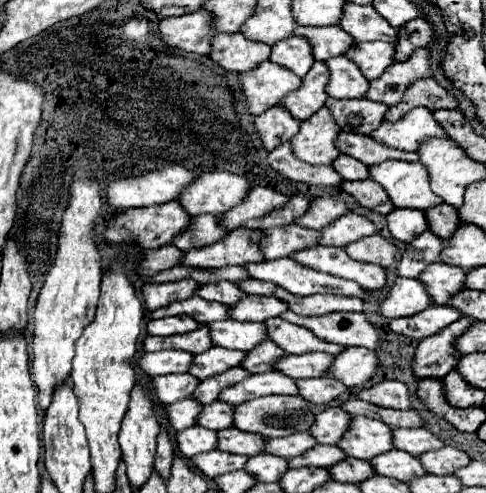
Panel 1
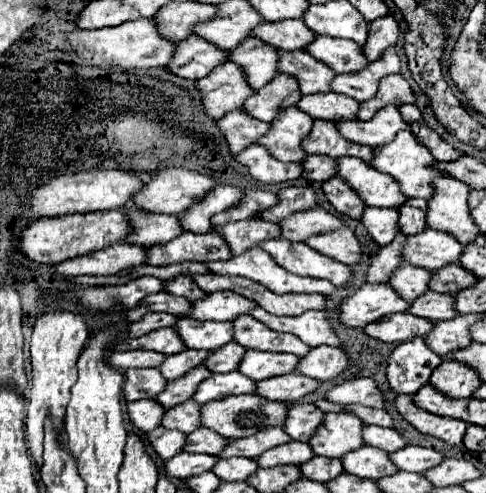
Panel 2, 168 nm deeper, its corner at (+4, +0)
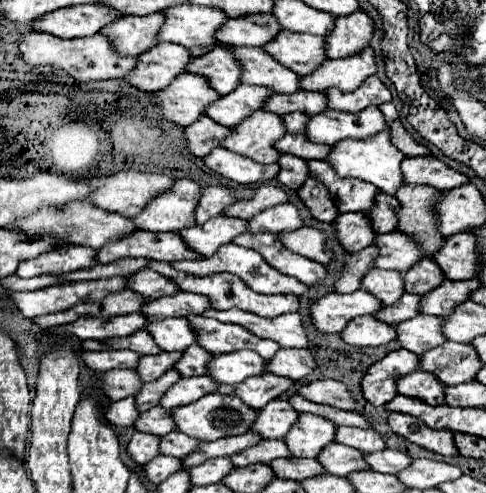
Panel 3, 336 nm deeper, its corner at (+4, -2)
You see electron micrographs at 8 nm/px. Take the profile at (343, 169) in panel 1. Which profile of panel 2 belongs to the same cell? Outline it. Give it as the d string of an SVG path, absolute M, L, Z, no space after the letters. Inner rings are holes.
M308 155L302 163L304 167L304 179L308 181L326 181L336 173L336 161L326 155Z

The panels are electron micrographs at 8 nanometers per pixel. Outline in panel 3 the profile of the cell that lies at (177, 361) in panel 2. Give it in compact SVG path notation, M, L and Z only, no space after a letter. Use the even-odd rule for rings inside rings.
M158 353L158 355L146 355L146 357L140 357L138 361L138 375L142 379L142 383L150 383L152 379L158 379L164 371L172 369L174 363L182 357L182 353Z

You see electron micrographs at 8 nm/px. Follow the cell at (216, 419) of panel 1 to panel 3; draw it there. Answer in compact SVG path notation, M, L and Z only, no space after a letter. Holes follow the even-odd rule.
M152 407L150 411L144 411L138 415L134 421L134 429L142 433L152 433L152 435L166 435L174 431L174 423L170 419L170 413L162 407Z

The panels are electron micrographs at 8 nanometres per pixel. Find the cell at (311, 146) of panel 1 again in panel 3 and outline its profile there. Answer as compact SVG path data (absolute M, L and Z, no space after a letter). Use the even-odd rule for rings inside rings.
M254 111L250 119L232 127L232 133L220 143L220 147L250 157L256 163L276 163L280 153L274 149L274 141L282 135L286 135L284 123L276 113Z

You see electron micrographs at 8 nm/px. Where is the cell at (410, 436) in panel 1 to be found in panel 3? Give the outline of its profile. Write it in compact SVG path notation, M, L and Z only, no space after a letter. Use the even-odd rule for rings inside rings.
M336 427L334 435L336 443L354 447L362 453L372 453L372 451L382 451L386 448L382 437L374 433L372 429L358 429L358 427Z

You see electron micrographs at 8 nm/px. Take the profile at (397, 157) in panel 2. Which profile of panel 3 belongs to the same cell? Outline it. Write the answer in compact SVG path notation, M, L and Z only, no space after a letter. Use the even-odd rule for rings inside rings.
M380 131L378 135L372 135L372 139L342 139L332 145L330 155L326 157L326 161L334 167L336 175L368 181L388 195L394 195L396 189L402 185L402 159L404 155L390 143L388 131Z

